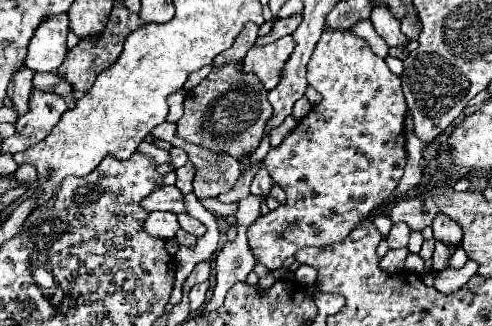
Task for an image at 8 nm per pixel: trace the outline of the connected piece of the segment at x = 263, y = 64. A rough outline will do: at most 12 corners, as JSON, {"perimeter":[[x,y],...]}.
{"perimeter":[[293,37],[251,47],[243,73],[255,73],[271,91],[293,53]]}

